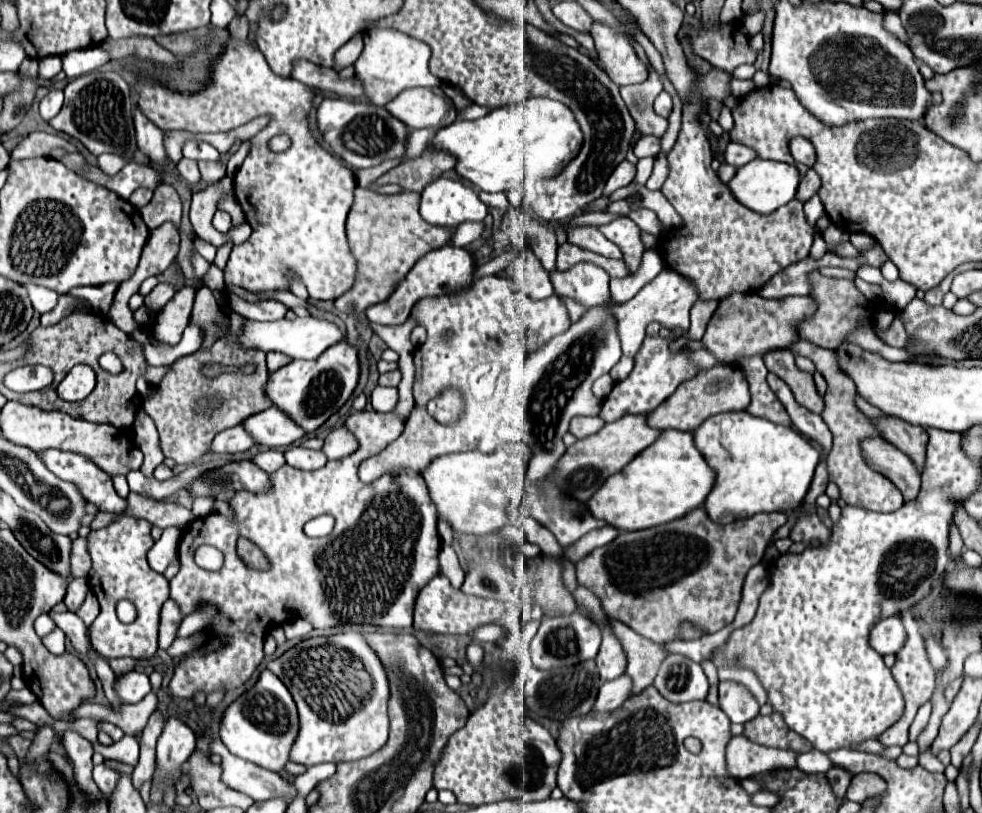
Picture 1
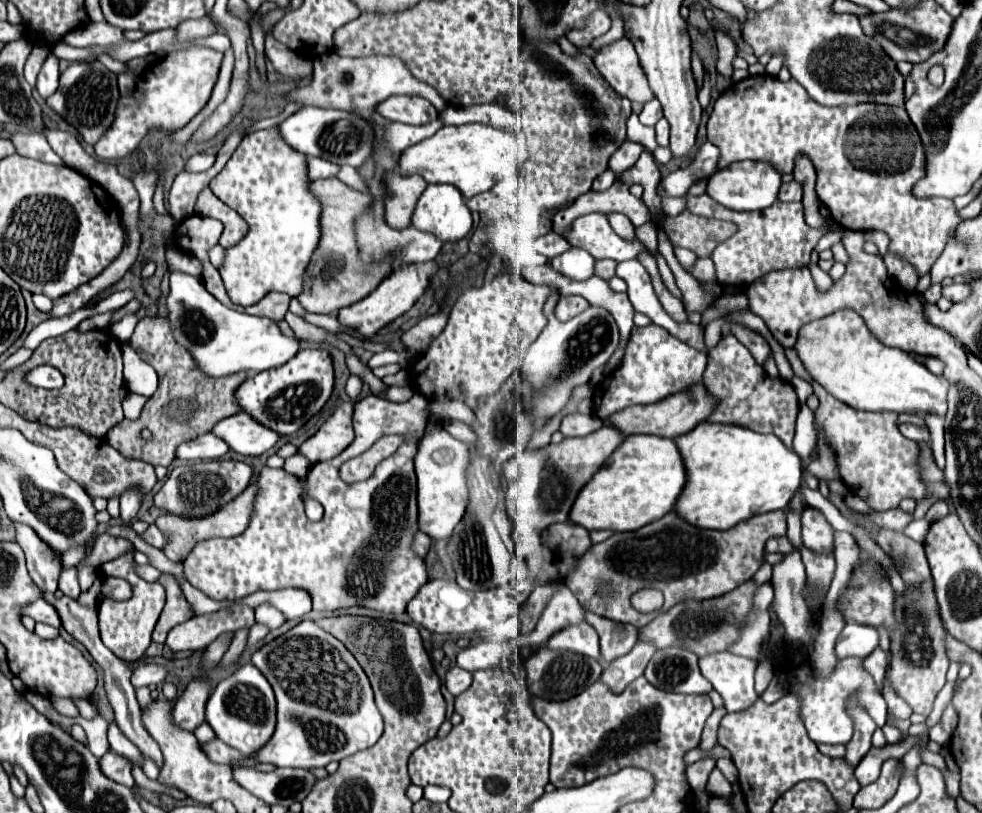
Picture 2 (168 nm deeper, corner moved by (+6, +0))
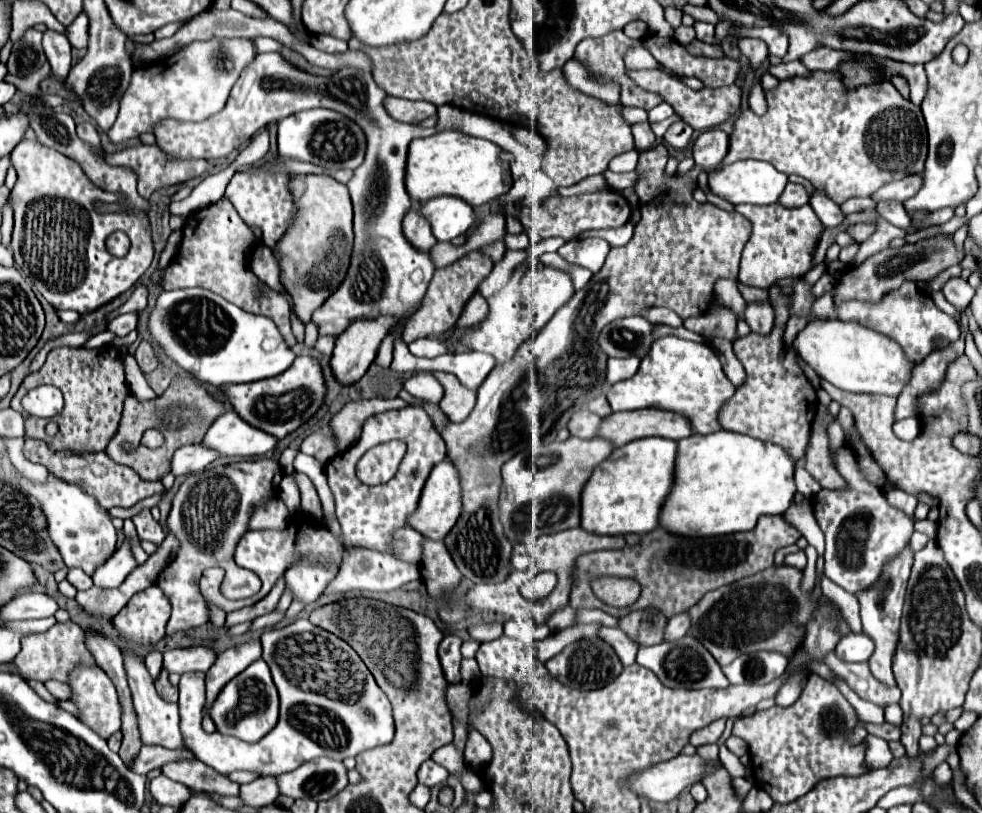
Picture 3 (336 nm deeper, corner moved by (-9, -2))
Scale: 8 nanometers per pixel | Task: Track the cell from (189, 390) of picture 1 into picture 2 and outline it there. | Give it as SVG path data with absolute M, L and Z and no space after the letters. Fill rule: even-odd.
M146 317L136 325L130 343L136 349L140 349L144 361L148 361L156 369L160 383L156 393L146 401L136 421L124 418L120 425L114 425L106 435L108 445L114 445L114 449L120 451L124 457L140 459L154 467L156 465L168 467L174 461L176 447L182 441L196 439L198 435L208 433L220 419L238 413L240 407L234 401L234 391L246 379L244 373L236 373L220 379L208 379L196 369L196 363L192 361L190 353L172 339L174 337L168 329L166 317ZM143 429L152 431L154 439L150 443L146 443L141 437L140 433Z

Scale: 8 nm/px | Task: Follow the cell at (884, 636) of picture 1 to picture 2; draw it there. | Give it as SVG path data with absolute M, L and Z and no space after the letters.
M848 623L836 639L836 657L868 657L878 647L878 631L868 625Z

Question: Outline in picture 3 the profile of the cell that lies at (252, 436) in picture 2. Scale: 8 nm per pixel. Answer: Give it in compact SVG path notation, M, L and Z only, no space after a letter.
M235 411L221 415L203 437L203 445L237 457L261 457L275 449L277 439L249 423L245 423Z

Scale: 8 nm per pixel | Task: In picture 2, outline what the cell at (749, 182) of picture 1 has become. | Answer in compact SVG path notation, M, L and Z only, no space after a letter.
M736 161L728 165L722 171L716 171L708 183L706 183L706 193L718 201L724 207L730 207L734 211L758 211L766 209L778 199L778 189L782 185L780 173L768 163L762 161Z

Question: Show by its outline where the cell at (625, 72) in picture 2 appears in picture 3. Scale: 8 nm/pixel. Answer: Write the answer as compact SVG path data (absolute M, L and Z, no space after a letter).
M627 69L627 77L641 89L657 93L663 97L663 101L667 101L675 113L693 129L697 131L707 131L713 129L717 125L721 125L725 119L729 119L741 103L741 89L737 85L729 85L729 87L721 87L721 89L703 89L703 91L687 91L677 79L671 79L667 73L659 71L659 69L639 69L639 71L631 71Z

